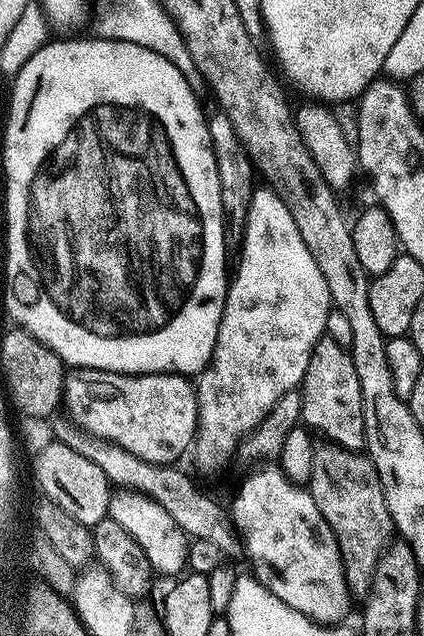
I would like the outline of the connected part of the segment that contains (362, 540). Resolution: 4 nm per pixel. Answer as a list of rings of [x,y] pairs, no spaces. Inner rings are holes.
[[[330,443],[320,444],[313,455],[309,492],[313,503],[317,503],[317,511],[321,511],[339,544],[350,596],[366,598],[371,592],[375,569],[393,541],[389,507],[385,507],[385,495],[381,491],[375,464],[362,452]]]

